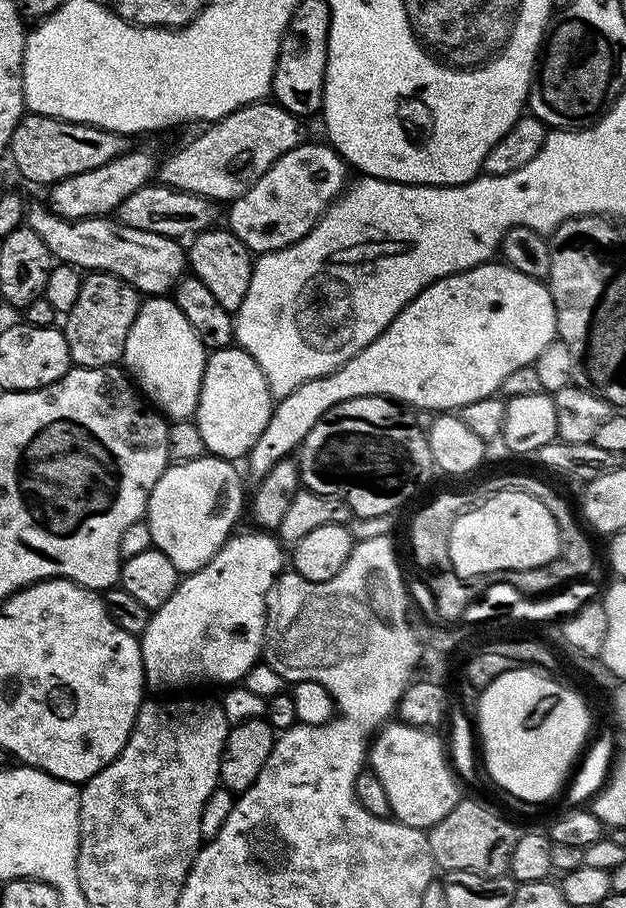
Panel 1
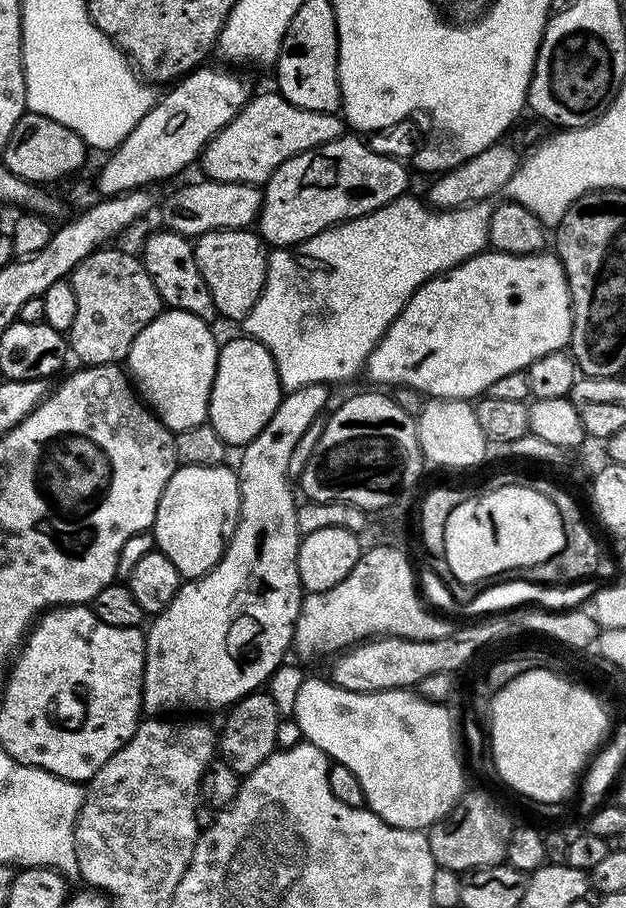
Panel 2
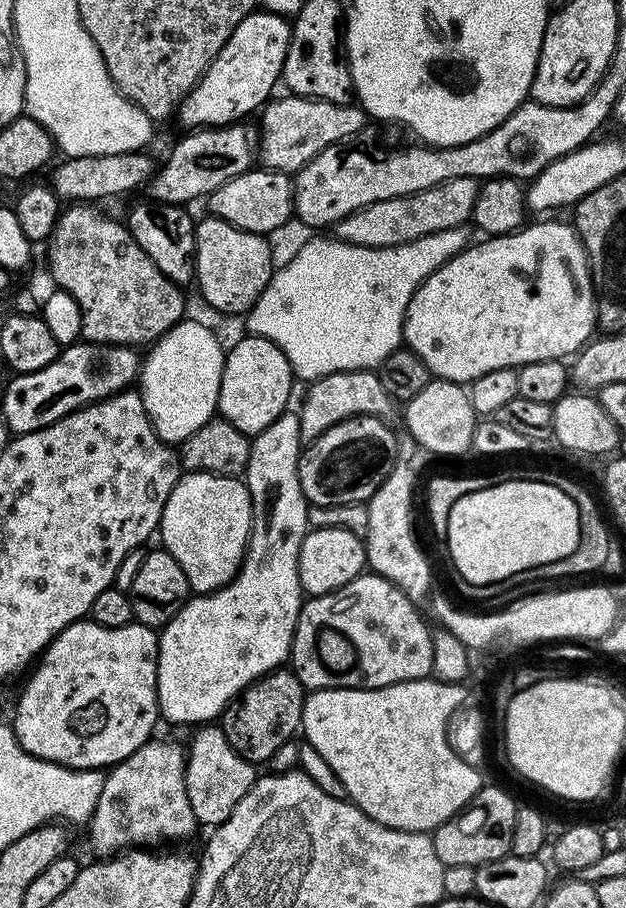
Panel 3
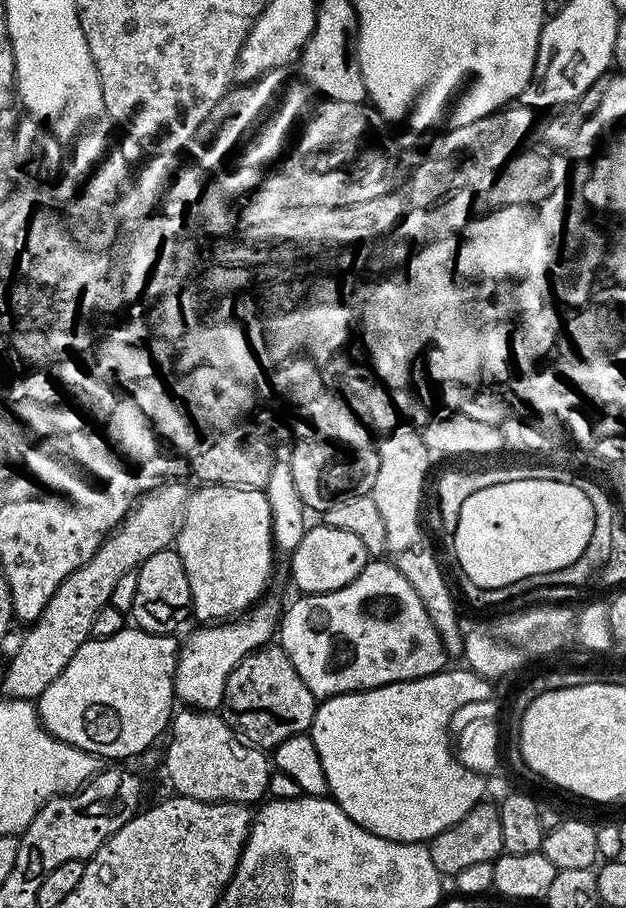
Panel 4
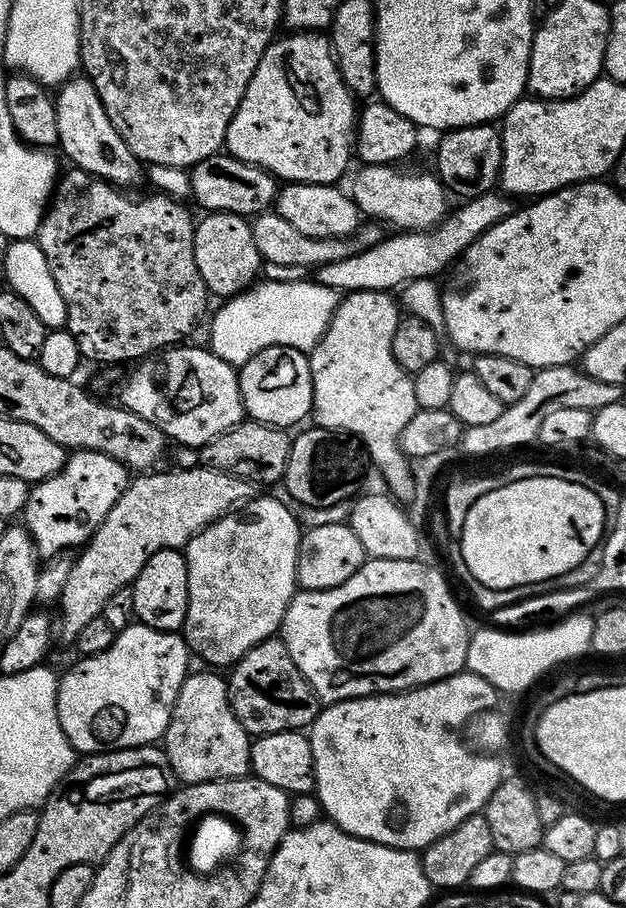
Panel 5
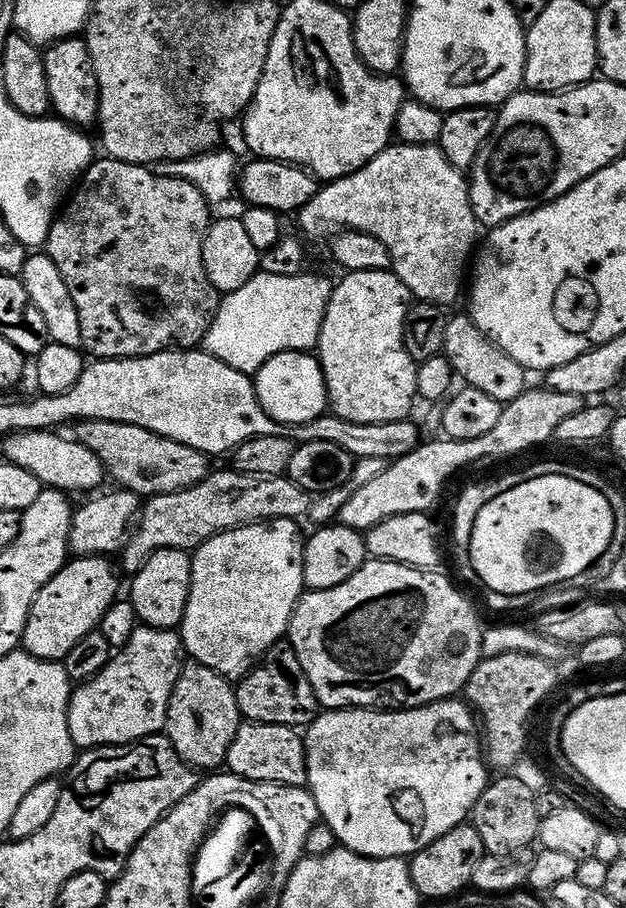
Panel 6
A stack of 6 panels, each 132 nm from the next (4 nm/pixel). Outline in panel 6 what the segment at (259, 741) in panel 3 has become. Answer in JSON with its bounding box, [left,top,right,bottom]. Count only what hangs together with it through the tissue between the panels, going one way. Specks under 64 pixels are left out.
[234,642,318,730]

